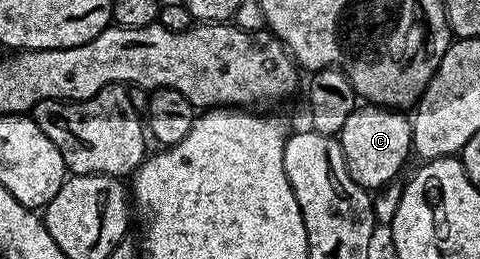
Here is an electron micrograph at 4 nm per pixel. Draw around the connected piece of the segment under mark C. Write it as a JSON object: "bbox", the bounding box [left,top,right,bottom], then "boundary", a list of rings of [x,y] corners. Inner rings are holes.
{"bbox":[337,103,413,191],"boundary":[[[367,103],[356,107],[353,115],[345,119],[345,127],[341,127],[337,136],[349,175],[368,191],[378,191],[384,185],[392,184],[402,171],[407,156],[411,157],[413,153],[412,118],[406,112],[381,105]]]}

